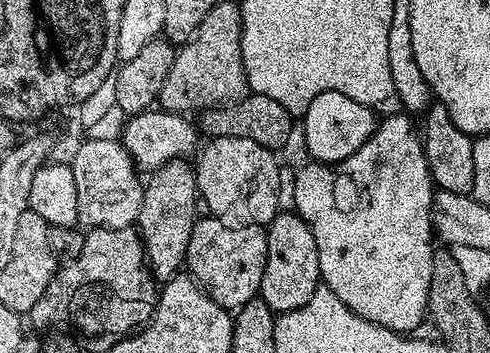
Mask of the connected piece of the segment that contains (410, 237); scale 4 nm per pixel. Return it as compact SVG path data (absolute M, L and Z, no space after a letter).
M397 111L391 117L382 117L378 130L348 159L337 161L335 165L323 165L321 163L309 163L303 169L299 168L295 175L295 199L293 208L299 217L305 219L308 227L312 227L312 235L316 235L316 251L320 255L320 281L327 289L331 289L356 315L368 319L372 323L381 325L383 330L391 333L410 335L414 328L427 320L428 287L432 283L432 259L436 248L436 234L432 214L434 212L434 194L436 186L426 158L426 146L414 125L405 112Z

